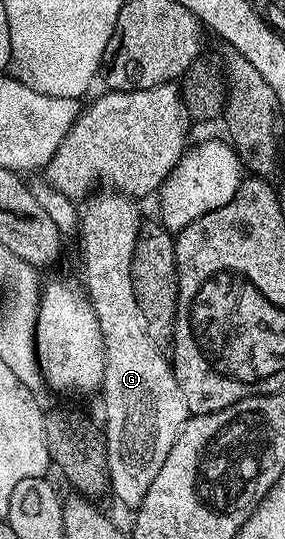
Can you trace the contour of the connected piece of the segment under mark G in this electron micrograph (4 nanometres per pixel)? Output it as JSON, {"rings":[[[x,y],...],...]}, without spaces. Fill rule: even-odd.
{"rings":[[[115,190],[97,191],[87,197],[88,205],[84,213],[79,213],[80,246],[84,250],[84,284],[88,301],[92,303],[94,314],[98,318],[100,333],[104,339],[104,420],[102,431],[108,447],[108,483],[111,495],[116,495],[129,510],[139,508],[150,482],[162,470],[162,462],[170,454],[178,434],[190,415],[186,402],[182,399],[182,390],[178,390],[176,375],[172,373],[169,357],[162,353],[161,345],[155,344],[146,330],[146,318],[142,318],[142,309],[138,298],[134,298],[132,281],[132,259],[134,246],[140,233],[142,217],[136,209],[137,201]]]}

